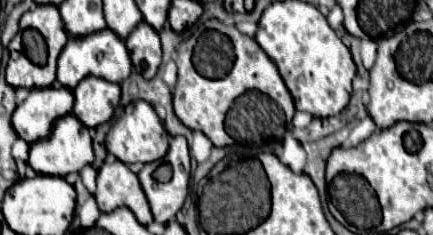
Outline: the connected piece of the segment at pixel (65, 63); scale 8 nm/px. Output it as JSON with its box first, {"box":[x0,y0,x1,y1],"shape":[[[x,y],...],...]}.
{"box":[58,28,132,90],"shape":[[[104,28],[102,32],[94,32],[94,36],[86,36],[86,40],[68,40],[68,44],[62,48],[58,56],[58,82],[64,88],[74,90],[80,80],[86,76],[98,76],[108,82],[122,82],[130,76],[132,64],[130,54],[126,52],[124,40],[118,40],[110,28]]]}

